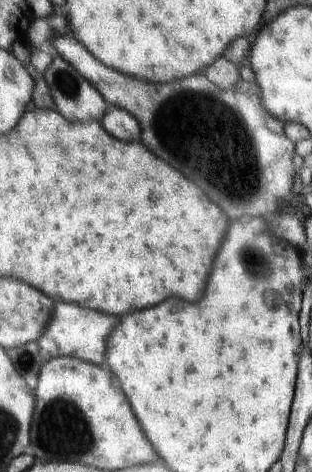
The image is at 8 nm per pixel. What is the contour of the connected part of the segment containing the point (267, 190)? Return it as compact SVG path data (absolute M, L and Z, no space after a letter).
M72 33L56 38L53 46L58 55L79 71L109 105L125 109L136 118L142 132L140 141L154 155L192 179L230 219L238 219L244 215L248 218L271 217L280 211L282 201L292 195L295 174L292 157L295 154L295 143L284 132L286 122L274 117L262 105L259 85L256 82L240 79L232 89L223 90L210 82L203 73L196 73L170 83L159 84L122 75L122 72L104 65Z

